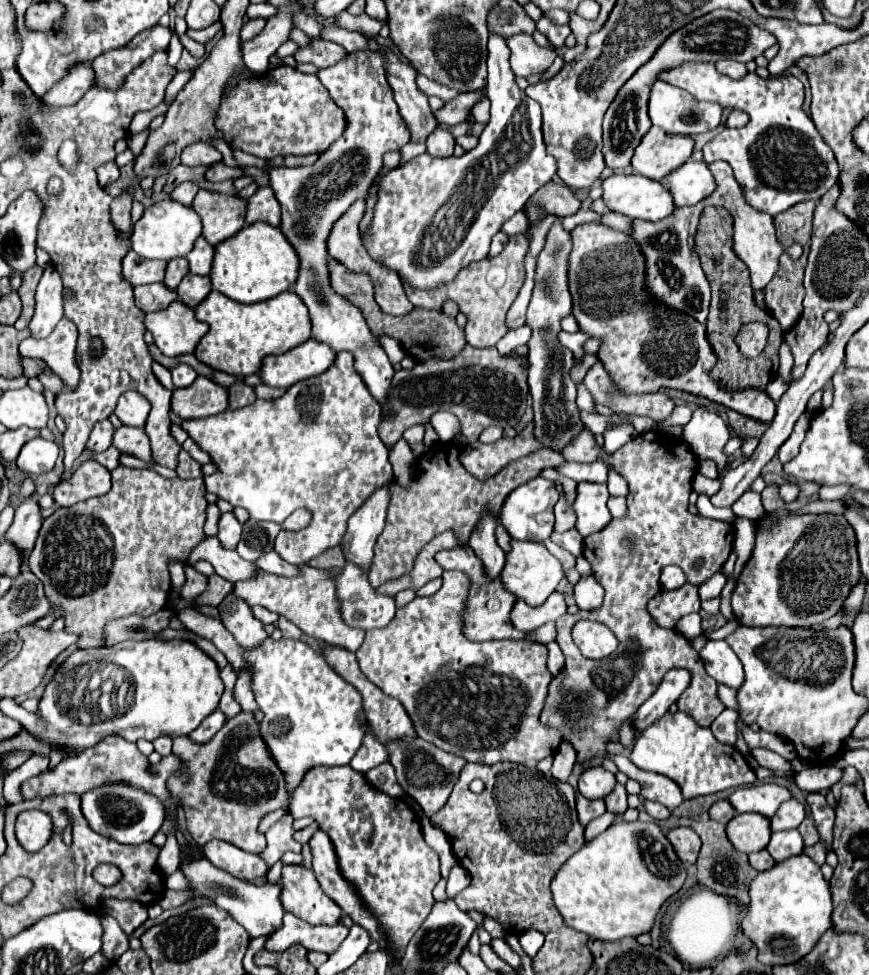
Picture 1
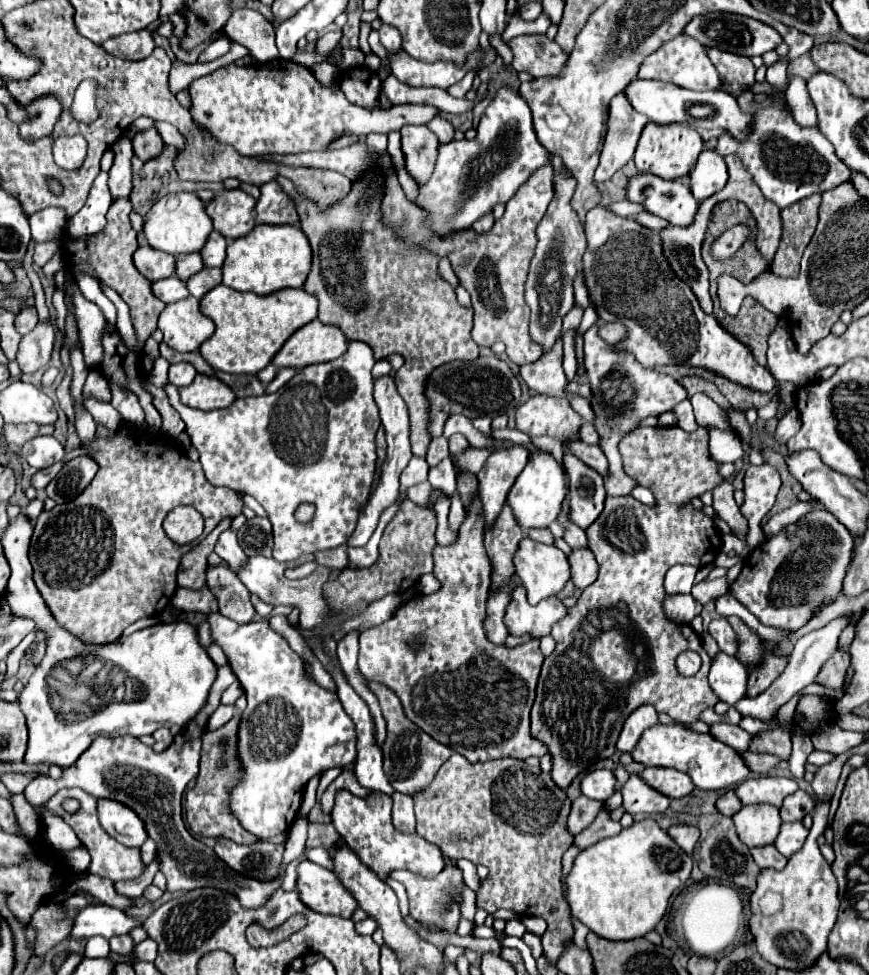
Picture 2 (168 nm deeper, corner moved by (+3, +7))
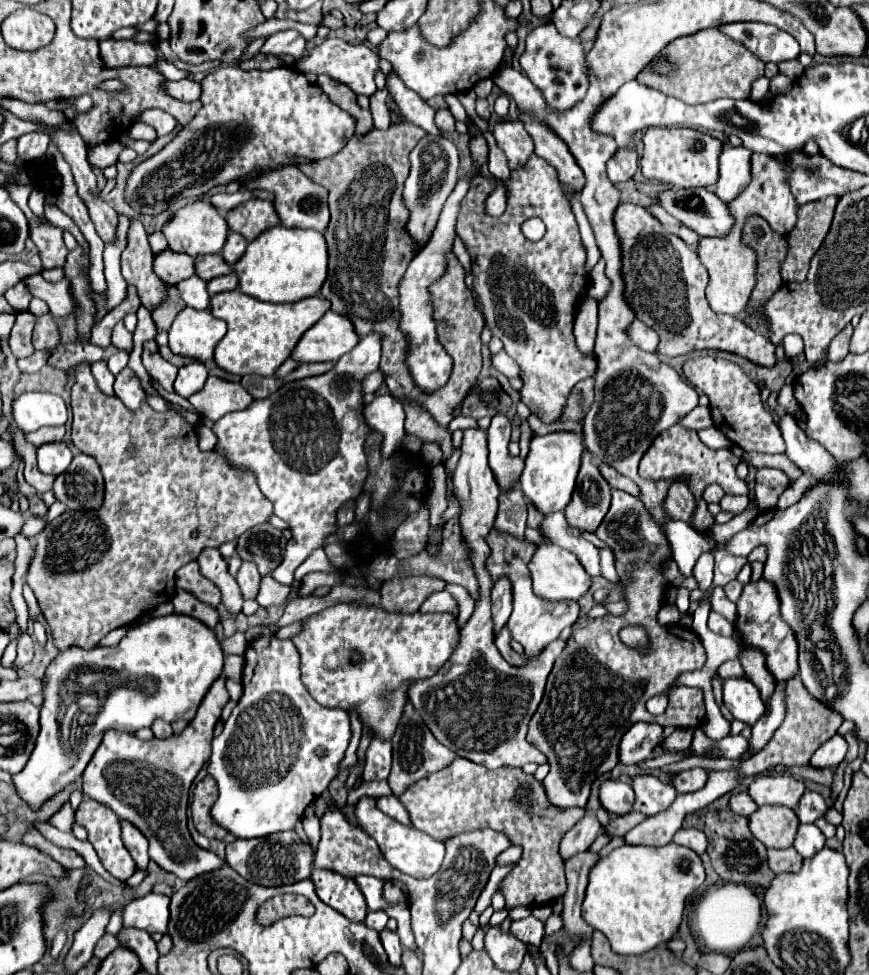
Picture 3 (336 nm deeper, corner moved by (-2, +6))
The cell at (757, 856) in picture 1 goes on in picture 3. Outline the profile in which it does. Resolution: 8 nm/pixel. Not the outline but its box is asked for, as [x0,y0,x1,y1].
[768,848,802,874]

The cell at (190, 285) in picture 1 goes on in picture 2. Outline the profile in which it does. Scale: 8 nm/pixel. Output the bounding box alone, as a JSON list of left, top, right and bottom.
[187,269,221,299]

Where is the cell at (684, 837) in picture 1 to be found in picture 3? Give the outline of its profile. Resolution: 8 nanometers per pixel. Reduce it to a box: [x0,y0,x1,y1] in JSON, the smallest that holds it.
[676,828,708,854]

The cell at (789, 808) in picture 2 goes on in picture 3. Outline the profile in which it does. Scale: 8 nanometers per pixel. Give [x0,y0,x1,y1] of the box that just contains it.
[794,790,828,824]

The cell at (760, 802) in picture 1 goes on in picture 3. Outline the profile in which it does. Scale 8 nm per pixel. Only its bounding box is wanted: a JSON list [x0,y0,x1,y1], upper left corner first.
[748,774,804,808]

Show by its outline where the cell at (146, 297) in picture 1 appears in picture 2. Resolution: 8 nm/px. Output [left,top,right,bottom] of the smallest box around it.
[153,275,189,303]

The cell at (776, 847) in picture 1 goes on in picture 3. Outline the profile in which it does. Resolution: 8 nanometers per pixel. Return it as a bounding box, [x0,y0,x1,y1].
[792,824,826,858]

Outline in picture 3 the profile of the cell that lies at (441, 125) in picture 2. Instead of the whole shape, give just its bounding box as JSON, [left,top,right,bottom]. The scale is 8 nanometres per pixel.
[436,110,454,136]

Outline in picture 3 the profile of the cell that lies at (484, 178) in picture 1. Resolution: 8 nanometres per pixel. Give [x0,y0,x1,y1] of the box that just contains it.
[492,120,534,170]

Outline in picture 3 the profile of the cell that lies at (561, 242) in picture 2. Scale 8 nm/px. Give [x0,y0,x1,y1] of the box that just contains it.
[520,114,584,200]

